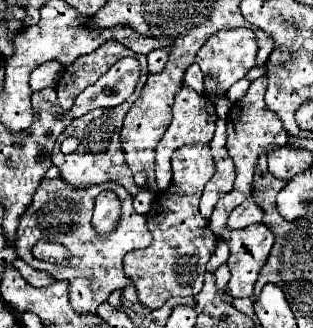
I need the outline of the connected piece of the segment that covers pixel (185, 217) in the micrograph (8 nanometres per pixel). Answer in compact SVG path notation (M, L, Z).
M209 143L190 144L174 150L172 154L172 184L160 194L148 212L148 226L154 236L152 244L144 250L134 250L124 258L124 270L134 278L140 302L156 310L168 298L198 294L204 284L206 262L218 246L216 234L210 230L208 220L200 216L198 202L208 178L214 175L214 161Z

